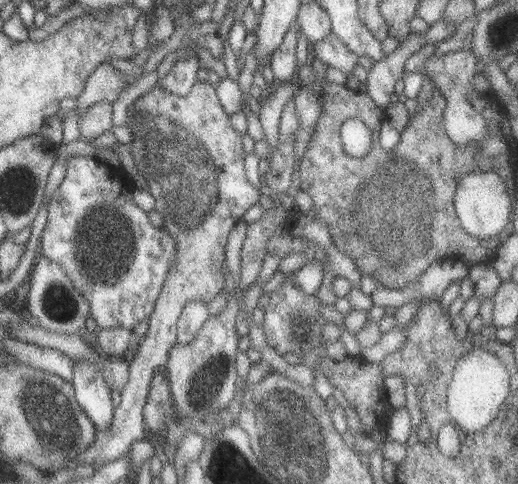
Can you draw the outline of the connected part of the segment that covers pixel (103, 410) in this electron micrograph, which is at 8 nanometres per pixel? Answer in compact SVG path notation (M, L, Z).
M72 361L70 385L74 398L81 411L89 418L96 431L103 431L110 426L113 406L110 389L104 384L102 375L88 361Z

